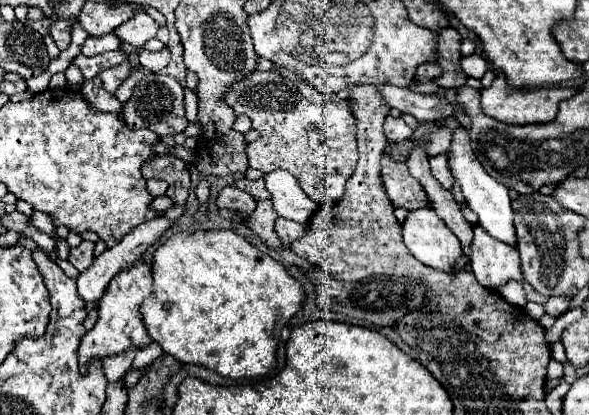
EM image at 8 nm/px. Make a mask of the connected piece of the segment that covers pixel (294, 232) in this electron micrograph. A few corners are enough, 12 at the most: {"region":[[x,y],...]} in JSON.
{"region":[[280,217],[276,233],[284,245],[306,235],[306,225]]}

